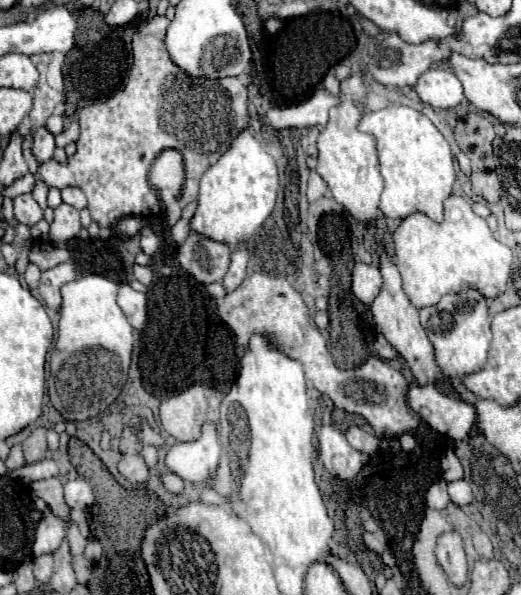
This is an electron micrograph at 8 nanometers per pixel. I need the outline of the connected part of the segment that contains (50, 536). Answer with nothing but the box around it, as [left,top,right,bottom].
[32,509,68,557]

